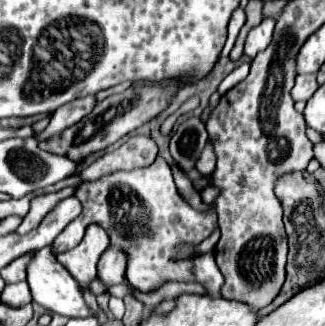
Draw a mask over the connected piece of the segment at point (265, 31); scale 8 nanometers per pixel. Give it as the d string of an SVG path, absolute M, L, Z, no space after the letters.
M267 19L267 21L261 21L257 27L253 27L247 35L247 41L245 41L245 49L243 53L247 57L255 57L259 51L265 51L265 47L269 47L271 43L271 35L273 35L273 29L275 29L275 21Z

